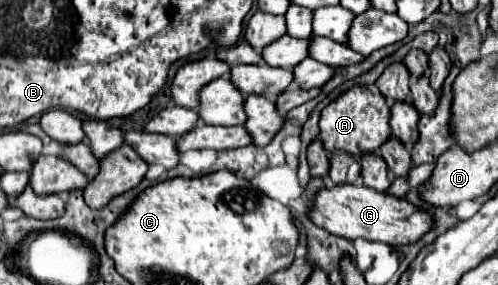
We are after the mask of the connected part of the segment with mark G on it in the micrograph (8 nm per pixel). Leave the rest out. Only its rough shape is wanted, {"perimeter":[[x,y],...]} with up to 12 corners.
{"perimeter":[[355,185],[321,189],[311,221],[337,237],[415,243],[427,209]]}

